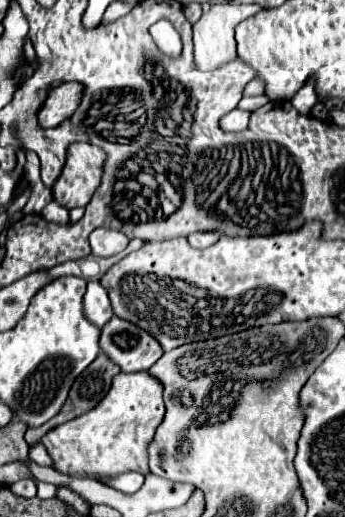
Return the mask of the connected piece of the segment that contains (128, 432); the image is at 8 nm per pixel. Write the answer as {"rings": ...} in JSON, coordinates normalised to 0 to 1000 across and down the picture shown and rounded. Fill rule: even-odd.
{"rings":[[[432,718],[345,721],[304,772],[258,799],[148,830],[125,861],[159,892],[159,907],[212,923],[310,926],[368,911],[432,915],[426,865],[478,807],[472,749]]]}

